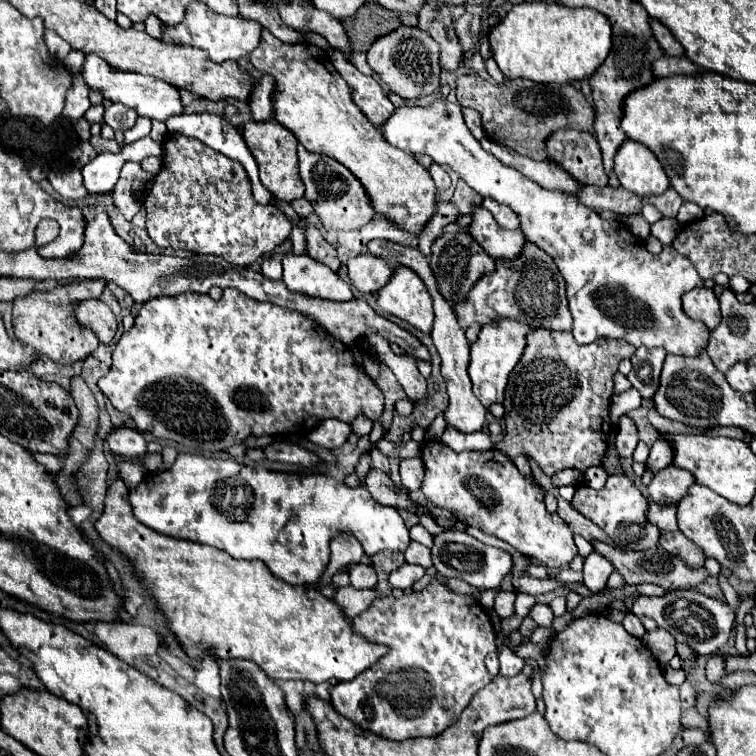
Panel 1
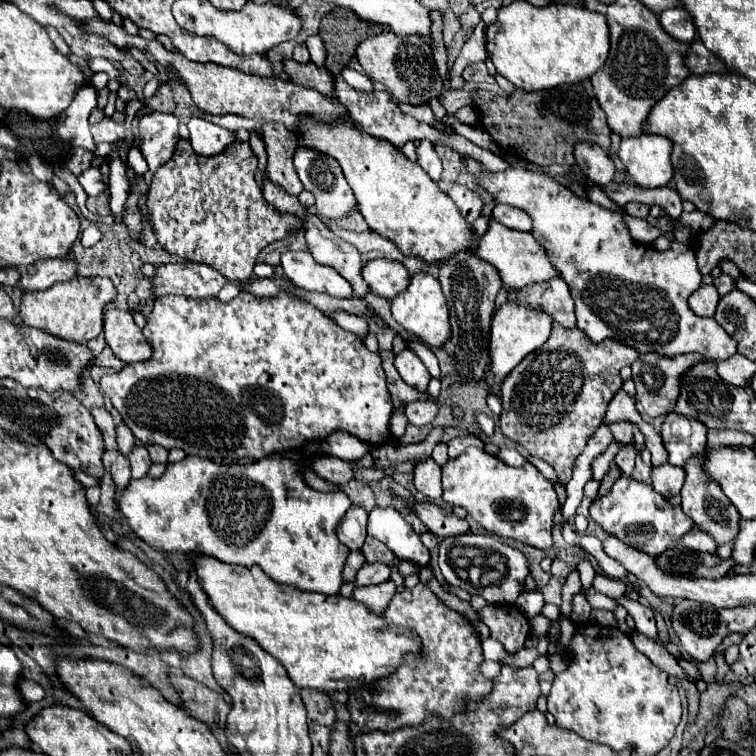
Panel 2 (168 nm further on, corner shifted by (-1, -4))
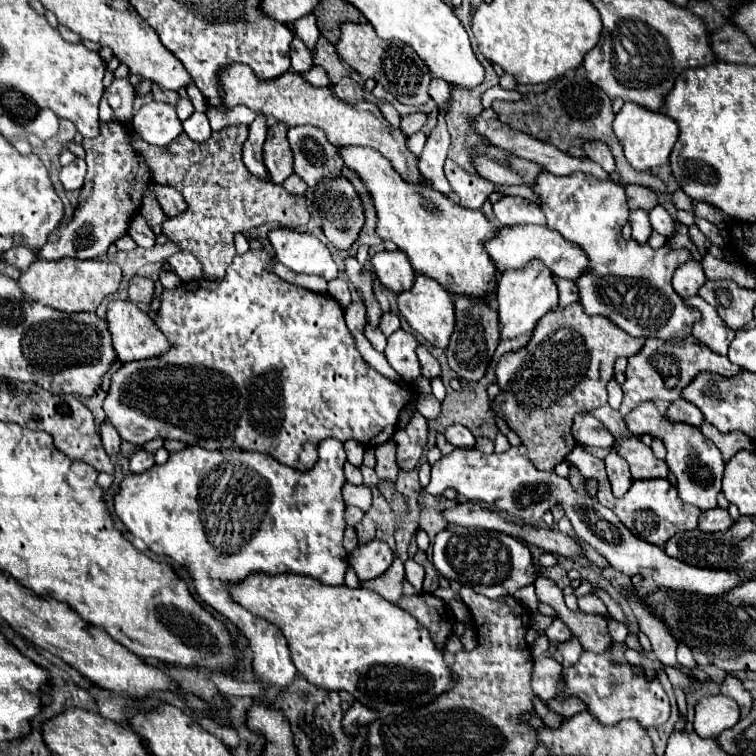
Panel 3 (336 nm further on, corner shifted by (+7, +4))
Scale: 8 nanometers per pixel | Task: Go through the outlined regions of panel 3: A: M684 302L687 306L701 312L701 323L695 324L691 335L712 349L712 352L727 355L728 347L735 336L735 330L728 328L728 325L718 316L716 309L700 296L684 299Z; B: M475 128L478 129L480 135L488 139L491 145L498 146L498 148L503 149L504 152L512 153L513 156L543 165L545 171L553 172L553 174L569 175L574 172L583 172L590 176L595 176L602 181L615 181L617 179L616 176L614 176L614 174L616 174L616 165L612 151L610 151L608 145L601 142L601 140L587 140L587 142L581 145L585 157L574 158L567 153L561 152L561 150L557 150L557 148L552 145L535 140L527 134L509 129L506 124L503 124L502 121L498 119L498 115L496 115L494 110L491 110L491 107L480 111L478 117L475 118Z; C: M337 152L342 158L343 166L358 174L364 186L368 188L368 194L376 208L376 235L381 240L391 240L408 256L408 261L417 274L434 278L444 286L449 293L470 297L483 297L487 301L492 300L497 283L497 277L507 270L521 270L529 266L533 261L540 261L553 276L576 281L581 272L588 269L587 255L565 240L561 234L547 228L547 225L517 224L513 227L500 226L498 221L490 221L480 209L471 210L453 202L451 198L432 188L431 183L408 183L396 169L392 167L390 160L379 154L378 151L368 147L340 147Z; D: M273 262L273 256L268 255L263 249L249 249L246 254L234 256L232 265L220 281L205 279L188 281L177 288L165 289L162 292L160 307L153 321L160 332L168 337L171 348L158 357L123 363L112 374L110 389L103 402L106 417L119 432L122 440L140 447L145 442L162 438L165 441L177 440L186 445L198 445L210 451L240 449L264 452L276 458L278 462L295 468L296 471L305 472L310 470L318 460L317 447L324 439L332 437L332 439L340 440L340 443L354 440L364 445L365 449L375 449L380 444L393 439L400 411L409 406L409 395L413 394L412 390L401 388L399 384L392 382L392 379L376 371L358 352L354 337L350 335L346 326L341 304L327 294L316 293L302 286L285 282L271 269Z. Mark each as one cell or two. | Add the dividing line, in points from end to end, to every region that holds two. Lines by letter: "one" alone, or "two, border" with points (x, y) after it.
A: one
B: two, border (585, 157), (592, 159), (613, 175)
C: two, border (499, 225), (495, 233), (483, 244), (498, 275)
D: one

